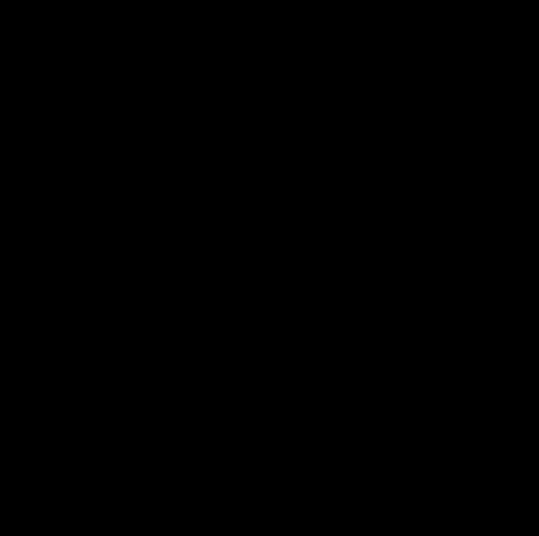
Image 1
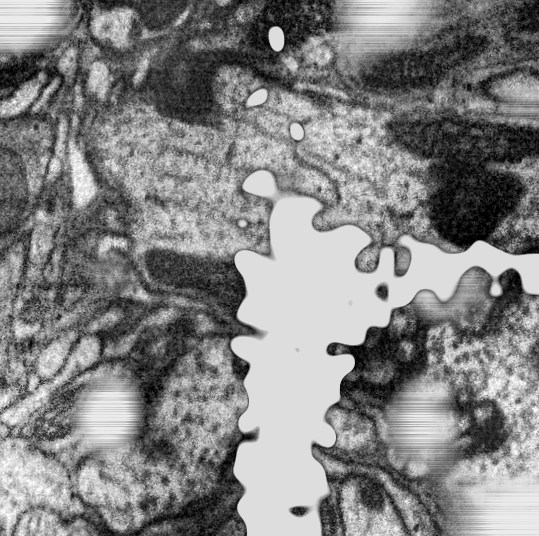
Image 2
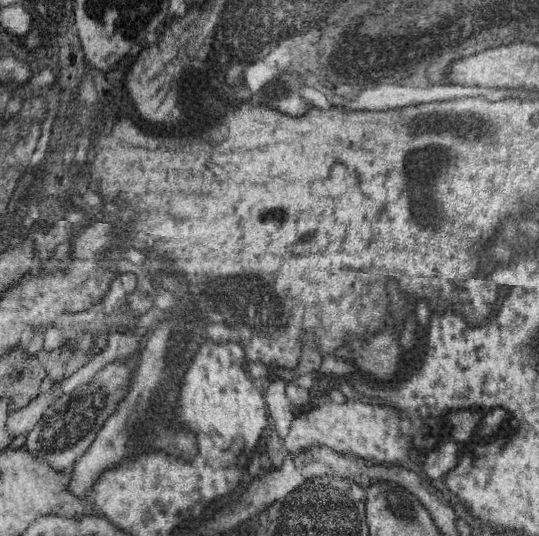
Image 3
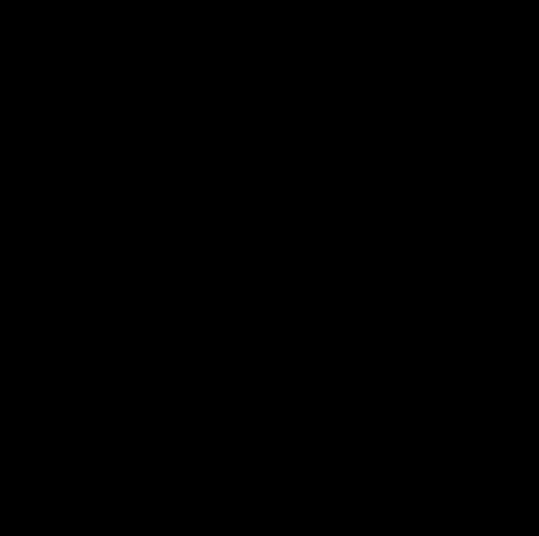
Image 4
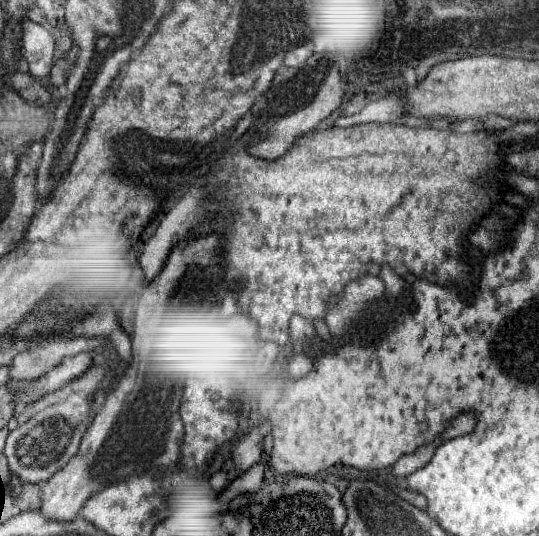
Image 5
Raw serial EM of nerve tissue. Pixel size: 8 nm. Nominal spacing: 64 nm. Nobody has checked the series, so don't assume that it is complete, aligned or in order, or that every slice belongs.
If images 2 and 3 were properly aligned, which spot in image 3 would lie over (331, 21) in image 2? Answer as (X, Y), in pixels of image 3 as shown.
(290, 25)

